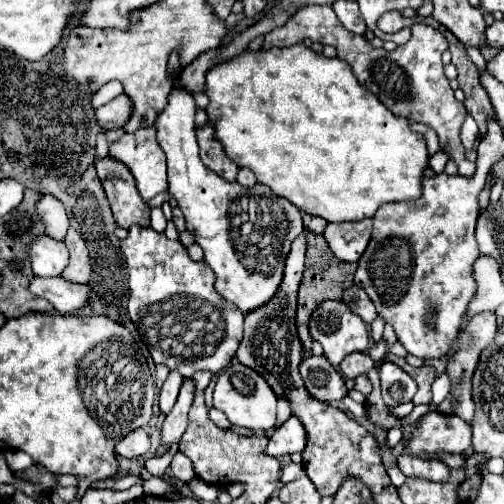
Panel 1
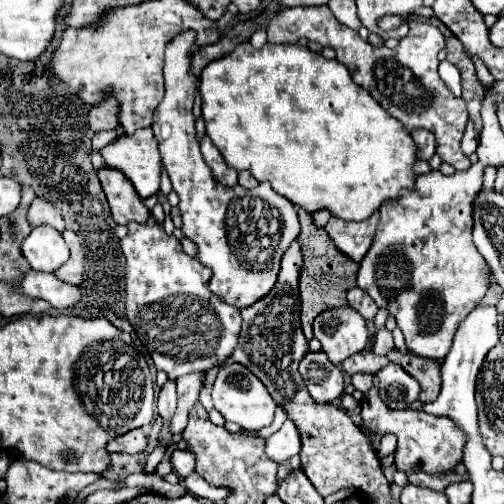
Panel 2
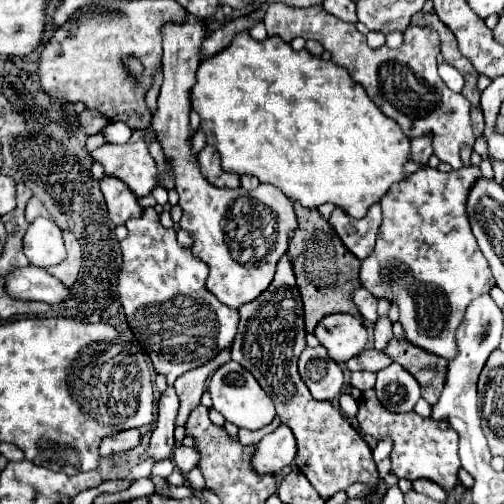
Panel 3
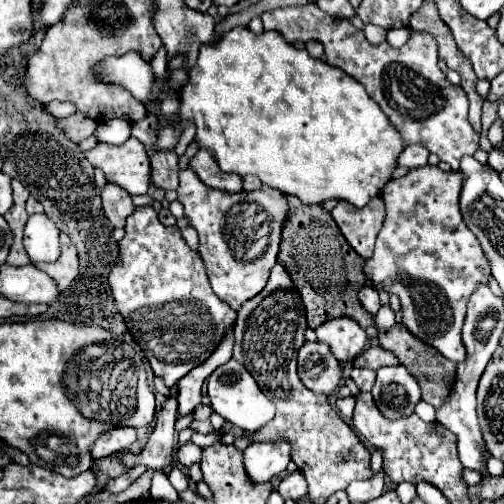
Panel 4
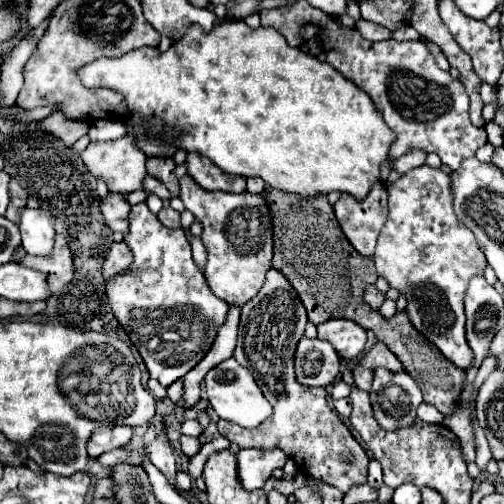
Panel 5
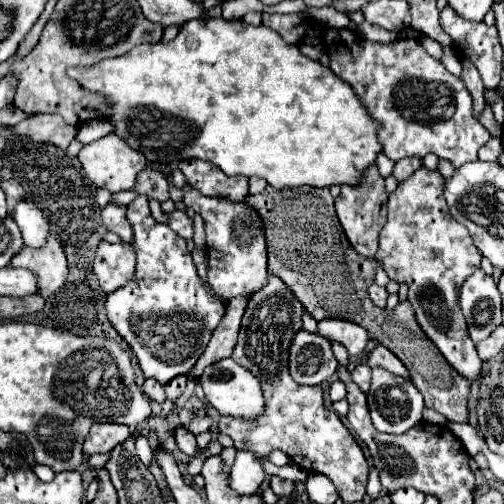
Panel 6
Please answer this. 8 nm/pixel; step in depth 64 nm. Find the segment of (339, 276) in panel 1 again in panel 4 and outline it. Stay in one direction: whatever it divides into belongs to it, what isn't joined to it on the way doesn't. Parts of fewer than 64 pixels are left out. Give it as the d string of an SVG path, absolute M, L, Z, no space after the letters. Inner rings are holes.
M284 196L288 200L288 220L282 226L282 240L280 240L280 252L278 262L284 264L286 272L292 276L304 308L310 328L318 328L324 324L324 320L332 318L352 318L362 328L374 326L376 320L370 312L366 312L358 300L358 290L366 284L368 276L364 274L366 260L360 258L342 232L338 230L334 218L328 210L324 210L322 204L306 206L296 196Z

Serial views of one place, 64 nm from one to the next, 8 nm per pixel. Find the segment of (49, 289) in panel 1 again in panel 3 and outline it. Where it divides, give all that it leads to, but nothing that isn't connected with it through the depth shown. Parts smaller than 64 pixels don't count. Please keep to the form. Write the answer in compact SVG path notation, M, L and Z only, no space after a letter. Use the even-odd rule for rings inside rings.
M24 266L8 272L4 276L6 292L18 300L38 300L46 304L56 304L68 298L68 288L60 284L54 276L50 276L44 268Z

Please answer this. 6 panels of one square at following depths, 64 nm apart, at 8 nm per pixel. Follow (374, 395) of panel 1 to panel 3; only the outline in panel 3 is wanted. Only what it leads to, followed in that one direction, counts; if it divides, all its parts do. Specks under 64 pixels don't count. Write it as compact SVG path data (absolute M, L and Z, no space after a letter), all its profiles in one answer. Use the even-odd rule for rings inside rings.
M374 390L362 392L356 420L358 420L362 434L370 434L378 442L384 438L392 440L392 454L390 454L392 474L396 474L398 478L406 478L410 482L414 482L418 478L426 478L426 480L440 484L448 494L454 488L462 486L462 482L458 478L458 470L460 470L458 436L456 436L456 432L452 432L452 428L448 428L448 424L436 422L432 418L422 418L416 412L408 412L408 414L400 414L400 416L390 414L376 400Z

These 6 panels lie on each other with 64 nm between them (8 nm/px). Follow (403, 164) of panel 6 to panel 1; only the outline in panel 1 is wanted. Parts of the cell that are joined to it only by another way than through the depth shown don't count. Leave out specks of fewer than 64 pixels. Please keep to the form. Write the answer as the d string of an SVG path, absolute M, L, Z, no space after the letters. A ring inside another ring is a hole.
M410 124L410 128L412 128L414 132L418 132L418 134L424 136L428 154L434 156L434 154L438 152L438 136L436 136L436 132L432 132L432 128L428 128L428 126L424 126L424 124Z

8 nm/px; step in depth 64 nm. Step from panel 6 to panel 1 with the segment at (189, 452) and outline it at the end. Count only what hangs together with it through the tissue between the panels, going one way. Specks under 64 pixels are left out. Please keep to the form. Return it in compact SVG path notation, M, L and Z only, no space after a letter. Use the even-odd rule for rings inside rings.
M176 452L174 454L174 460L170 464L170 470L172 470L172 476L180 482L188 482L190 478L194 478L194 466L192 466L192 460L188 456L184 456L182 452Z

